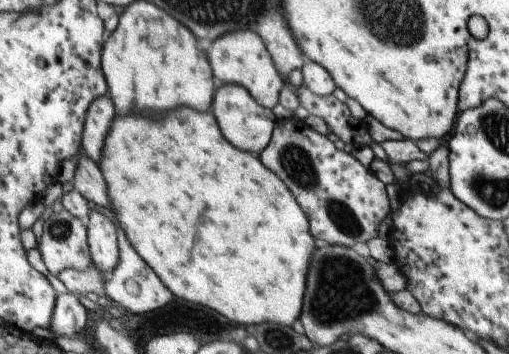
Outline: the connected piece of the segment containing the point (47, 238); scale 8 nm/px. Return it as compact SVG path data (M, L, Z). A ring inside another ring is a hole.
M65 209L44 216L44 221L43 233L39 239L39 253L49 272L58 277L65 269L87 270L93 261L87 222L73 216Z

